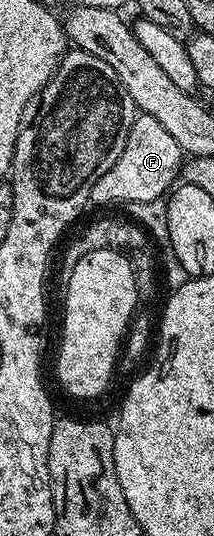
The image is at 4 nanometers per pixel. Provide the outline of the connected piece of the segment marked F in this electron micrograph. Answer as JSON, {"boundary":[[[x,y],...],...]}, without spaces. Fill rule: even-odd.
{"boundary":[[[145,114],[135,115],[120,158],[116,158],[112,170],[108,170],[108,174],[104,174],[104,178],[92,186],[90,204],[122,206],[130,202],[152,202],[153,199],[163,198],[175,187],[183,168],[184,153],[176,138],[172,138],[172,134],[168,134],[168,130],[164,130],[156,118]]]}

